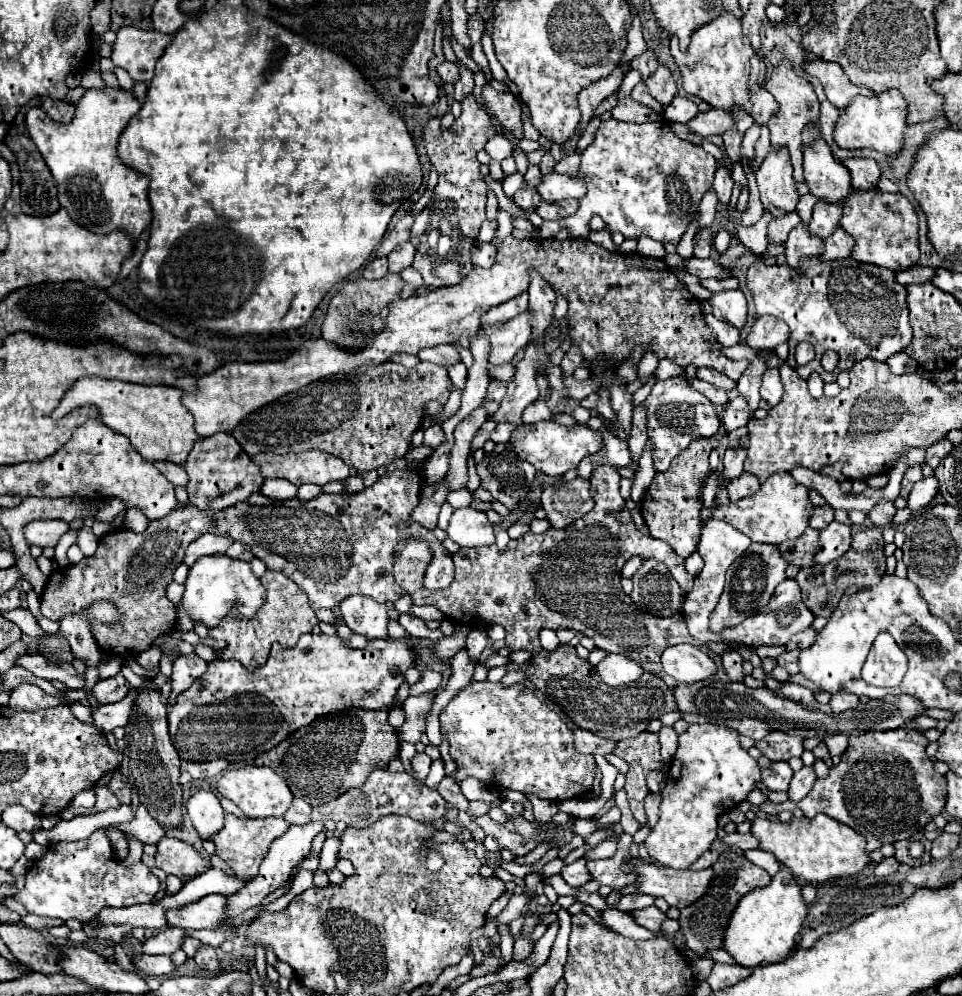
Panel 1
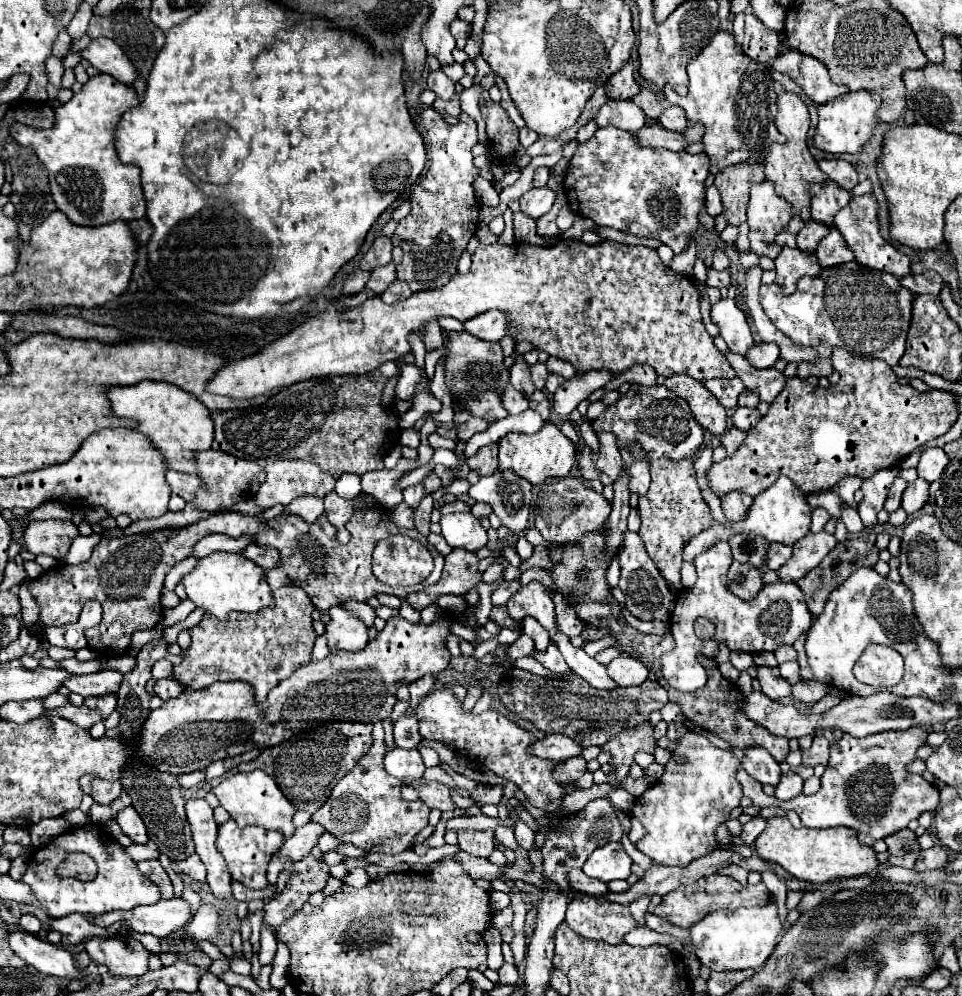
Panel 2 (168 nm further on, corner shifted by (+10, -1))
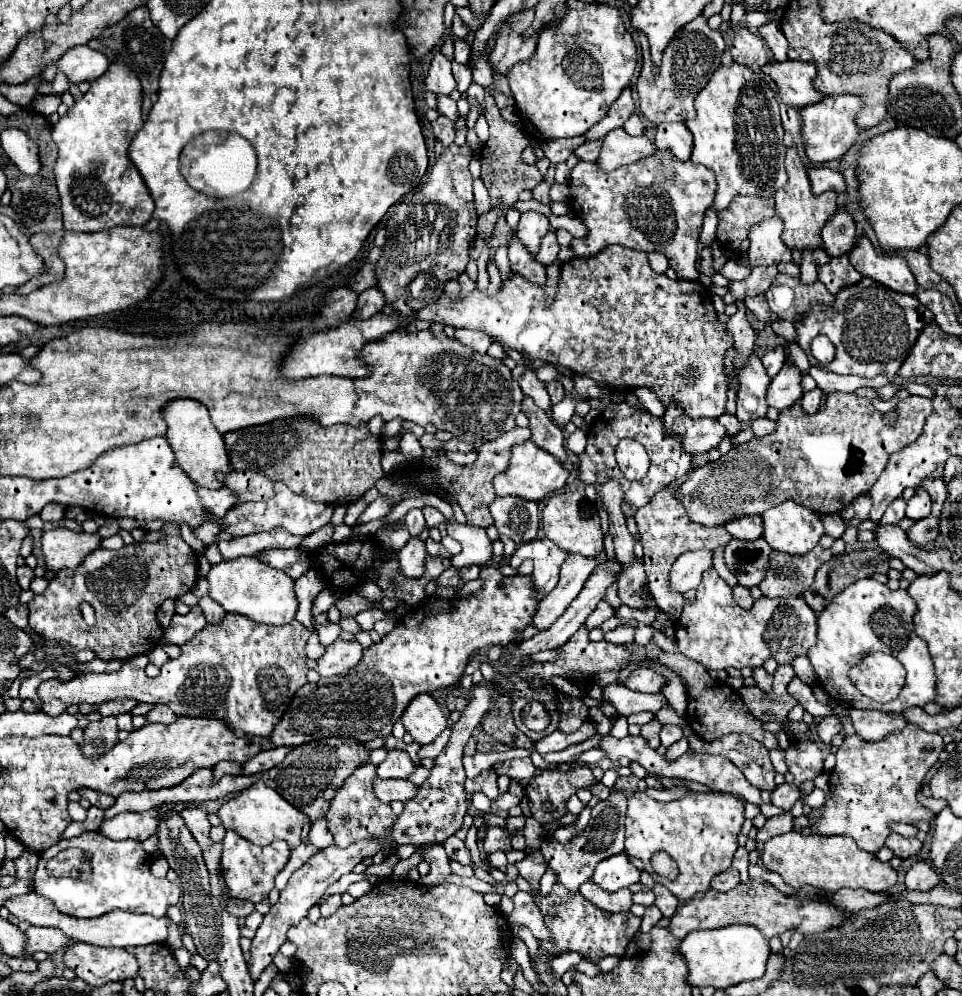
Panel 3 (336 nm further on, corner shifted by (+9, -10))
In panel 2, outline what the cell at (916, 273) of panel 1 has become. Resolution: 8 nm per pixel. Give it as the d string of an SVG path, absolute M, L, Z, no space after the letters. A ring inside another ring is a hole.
M924 272L924 274L916 274L916 276L910 274L910 276L902 278L900 284L906 286L916 296L920 296L920 294L938 296L940 290L942 290L942 286L944 286L944 280L936 272Z

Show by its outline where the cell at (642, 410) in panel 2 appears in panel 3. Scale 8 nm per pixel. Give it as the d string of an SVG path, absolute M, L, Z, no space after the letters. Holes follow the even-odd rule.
M611 403L589 427L587 431L587 447L583 451L583 455L579 455L579 473L581 473L581 481L583 483L603 483L609 477L615 477L625 493L625 515L631 517L635 515L637 509L641 509L643 505L647 505L651 501L651 497L667 483L671 481L679 481L683 479L689 471L693 469L693 457L689 453L685 453L683 445L681 445L681 437L677 435L665 435L665 425L663 419L653 417L651 413L631 407L627 403ZM631 437L635 441L639 441L651 459L651 469L647 473L645 479L641 481L629 481L625 479L625 475L619 471L617 463L615 463L615 447L621 439Z

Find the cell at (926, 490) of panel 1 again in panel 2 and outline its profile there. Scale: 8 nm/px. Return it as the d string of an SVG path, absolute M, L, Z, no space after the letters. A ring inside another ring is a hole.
M922 478L908 484L908 488L904 490L904 496L902 496L902 508L908 514L914 514L916 510L920 510L928 502L928 486L930 484Z

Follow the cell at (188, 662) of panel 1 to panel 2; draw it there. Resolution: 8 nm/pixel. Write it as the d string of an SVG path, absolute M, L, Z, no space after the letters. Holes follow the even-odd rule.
M164 678L164 680L156 680L154 692L156 692L156 696L158 696L162 702L166 702L166 700L170 700L170 698L180 696L180 694L184 692L184 688L182 688L176 680L172 680L172 678Z

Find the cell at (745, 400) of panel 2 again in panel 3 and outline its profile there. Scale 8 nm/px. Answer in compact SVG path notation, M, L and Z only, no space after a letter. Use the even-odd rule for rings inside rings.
M751 353L747 363L739 369L739 401L737 401L737 419L741 423L749 423L757 417L765 417L767 403L765 403L765 391L771 379L767 377L767 371L761 363L761 359Z

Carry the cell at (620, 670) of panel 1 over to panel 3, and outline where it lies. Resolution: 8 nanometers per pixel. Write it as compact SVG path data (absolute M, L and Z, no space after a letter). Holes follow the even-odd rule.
M637 669L633 671L627 681L625 681L625 687L631 689L631 691L641 691L641 693L659 693L659 689L665 685L665 679L653 671L653 669Z

